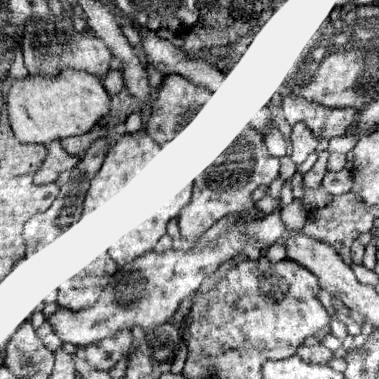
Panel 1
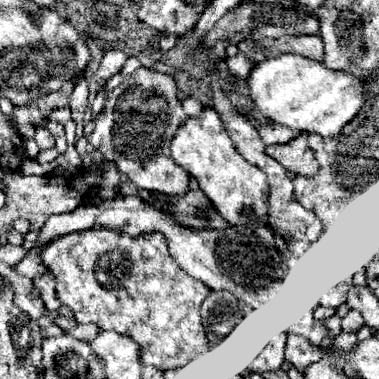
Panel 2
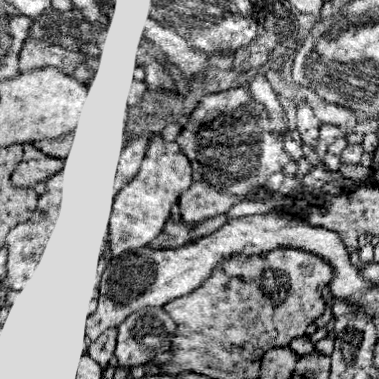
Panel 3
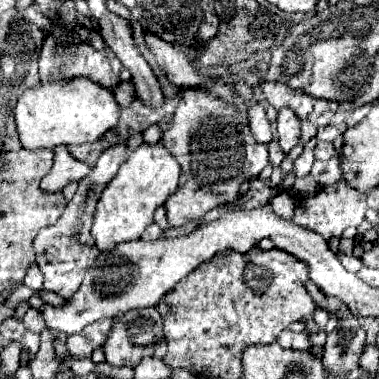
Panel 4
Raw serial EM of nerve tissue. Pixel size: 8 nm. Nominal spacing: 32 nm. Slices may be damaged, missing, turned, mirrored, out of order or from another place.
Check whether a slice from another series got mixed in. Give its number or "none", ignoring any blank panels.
none

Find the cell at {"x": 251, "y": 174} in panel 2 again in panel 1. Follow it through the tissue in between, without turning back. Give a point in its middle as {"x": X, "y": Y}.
{"x": 129, "y": 169}

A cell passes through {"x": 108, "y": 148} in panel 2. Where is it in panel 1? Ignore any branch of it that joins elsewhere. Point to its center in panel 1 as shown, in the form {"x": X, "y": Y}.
{"x": 227, "y": 156}

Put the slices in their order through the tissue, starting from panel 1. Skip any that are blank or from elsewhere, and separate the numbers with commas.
1, 4, 3, 2

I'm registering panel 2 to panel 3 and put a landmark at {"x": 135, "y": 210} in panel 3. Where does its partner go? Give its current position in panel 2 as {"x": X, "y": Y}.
{"x": 239, "y": 188}

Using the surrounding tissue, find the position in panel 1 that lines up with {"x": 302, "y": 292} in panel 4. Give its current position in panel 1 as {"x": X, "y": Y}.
{"x": 317, "y": 305}

